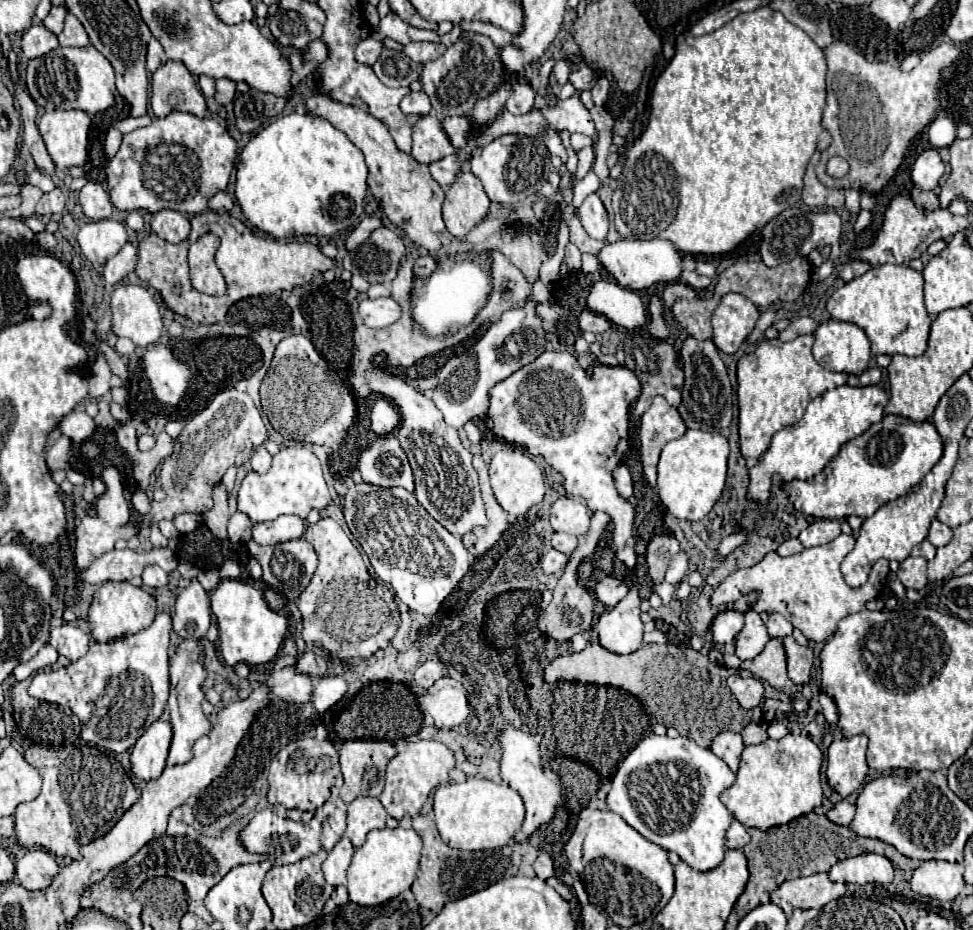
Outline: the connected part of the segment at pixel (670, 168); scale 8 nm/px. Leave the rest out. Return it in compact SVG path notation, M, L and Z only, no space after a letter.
M757 8L753 12L743 12L711 34L699 38L687 36L675 50L677 52L673 60L669 62L669 66L653 86L649 124L641 134L641 138L635 140L633 148L627 152L627 160L621 174L621 190L625 200L623 220L627 226L631 226L633 236L639 240L653 240L653 238L669 240L677 250L689 254L725 254L731 252L737 244L741 244L751 232L763 228L771 218L779 216L787 208L793 208L801 200L803 174L813 152L817 150L819 134L823 132L821 114L825 108L827 62L825 62L823 48L819 48L799 26L787 22L781 12L775 12L771 8Z

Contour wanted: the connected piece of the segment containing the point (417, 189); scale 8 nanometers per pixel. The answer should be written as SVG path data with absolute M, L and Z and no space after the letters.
M309 96L307 108L317 116L327 118L335 128L345 132L351 138L351 142L365 154L365 162L369 168L367 186L379 200L387 220L399 226L413 244L429 252L437 252L441 248L439 234L445 230L441 218L441 204L445 198L445 190L433 180L429 168L415 162L409 154L397 150L387 126L383 126L383 122L379 122L377 118L355 106L347 106L325 96Z

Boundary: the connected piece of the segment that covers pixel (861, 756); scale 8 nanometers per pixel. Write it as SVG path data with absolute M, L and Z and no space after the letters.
M865 736L833 740L827 750L827 782L843 798L855 792L867 776L869 768L865 762L865 752Z

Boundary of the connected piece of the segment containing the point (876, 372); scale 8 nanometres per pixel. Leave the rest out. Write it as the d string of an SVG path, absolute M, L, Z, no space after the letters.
M873 366L873 368L865 370L865 372L859 374L859 376L849 376L847 384L849 384L849 386L873 386L873 384L877 384L879 380L881 380L881 368Z

